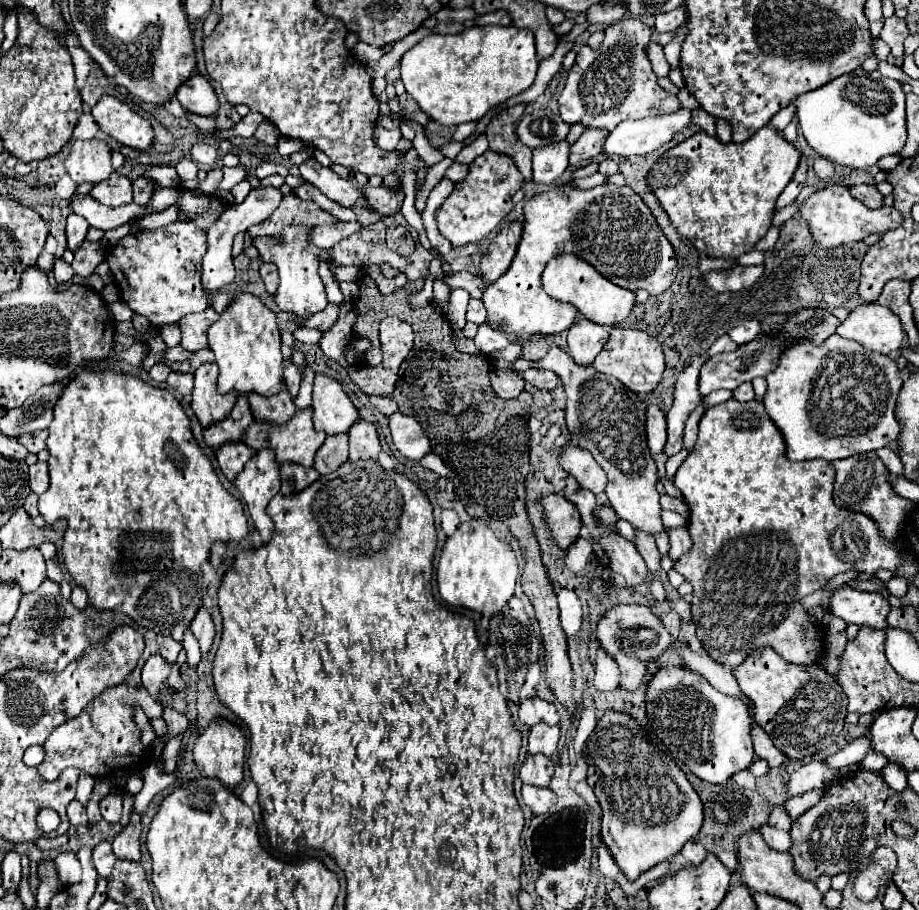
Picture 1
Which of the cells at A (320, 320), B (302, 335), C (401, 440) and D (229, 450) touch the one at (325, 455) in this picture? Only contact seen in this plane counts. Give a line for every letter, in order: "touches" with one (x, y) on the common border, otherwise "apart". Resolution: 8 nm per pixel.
A: apart
B: apart
C: apart
D: apart

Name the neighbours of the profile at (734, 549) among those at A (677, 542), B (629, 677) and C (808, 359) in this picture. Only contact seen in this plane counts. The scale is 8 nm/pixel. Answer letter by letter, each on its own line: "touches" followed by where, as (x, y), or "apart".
A: touches (690, 546)
B: apart
C: touches (784, 440)

